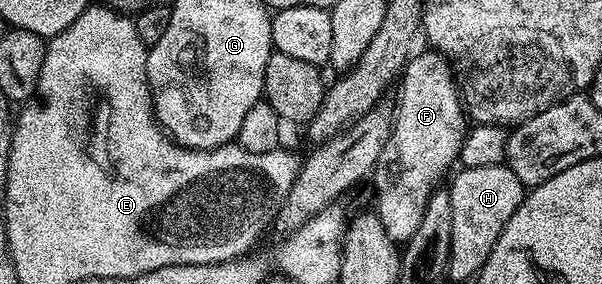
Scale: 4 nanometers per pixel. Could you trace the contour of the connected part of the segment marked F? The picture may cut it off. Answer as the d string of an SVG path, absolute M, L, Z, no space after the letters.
M432 50L410 55L399 77L397 108L392 113L393 129L383 154L371 173L377 191L375 211L387 230L387 238L404 246L419 230L423 210L445 171L458 163L461 143L467 131L467 116L453 78L453 69L444 56Z

